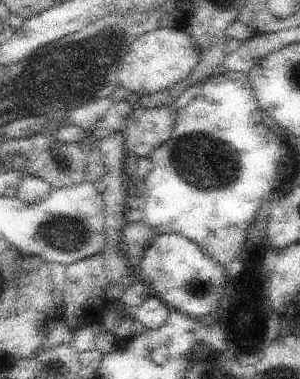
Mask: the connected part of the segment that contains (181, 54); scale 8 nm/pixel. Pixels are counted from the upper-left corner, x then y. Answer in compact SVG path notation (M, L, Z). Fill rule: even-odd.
M180 27L158 28L134 40L121 59L117 82L119 87L140 95L155 94L186 79L198 62L199 48L186 30Z

